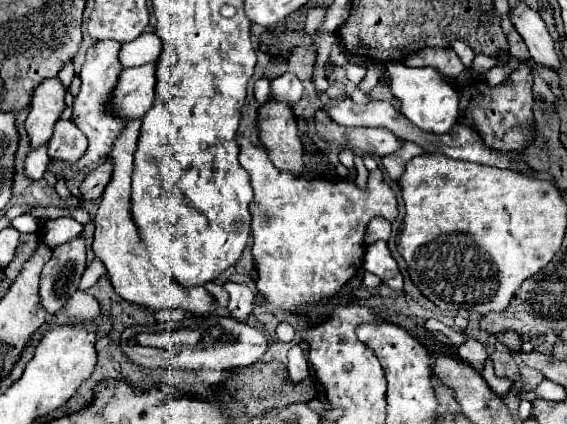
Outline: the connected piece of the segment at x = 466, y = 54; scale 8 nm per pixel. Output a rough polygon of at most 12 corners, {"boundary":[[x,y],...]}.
{"boundary":[[454,42],[452,50],[466,68],[472,68],[474,54],[466,44]]}

